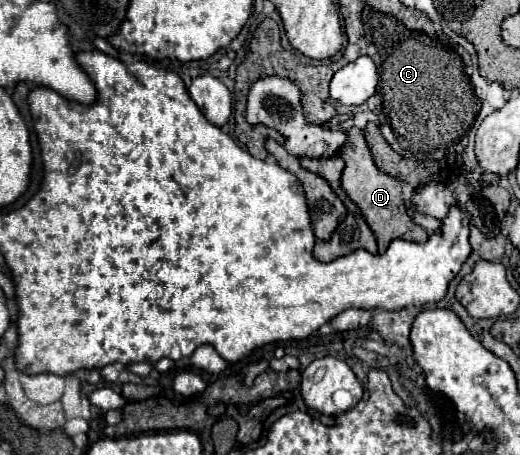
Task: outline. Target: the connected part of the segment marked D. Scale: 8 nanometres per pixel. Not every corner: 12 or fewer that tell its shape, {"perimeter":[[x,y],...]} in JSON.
{"perimeter":[[363,130],[341,148],[341,186],[361,208],[379,254],[391,240],[427,242],[401,182],[375,166]]}

